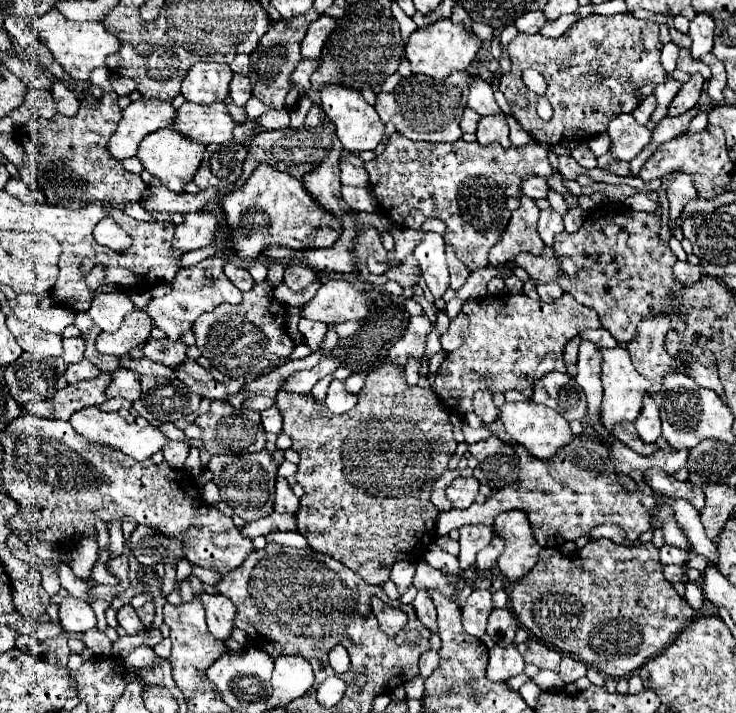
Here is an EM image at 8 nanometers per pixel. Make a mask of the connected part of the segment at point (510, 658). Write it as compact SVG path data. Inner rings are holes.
M513 643L509 647L495 645L489 651L489 665L485 675L491 681L507 681L509 677L523 673L523 667L525 667L525 661Z

